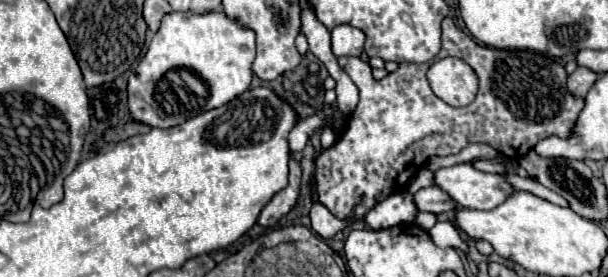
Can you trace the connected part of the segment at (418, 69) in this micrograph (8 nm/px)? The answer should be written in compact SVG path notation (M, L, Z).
M451 18L443 20L443 46L441 52L435 56L435 60L441 60L445 56L461 56L471 68L475 68L479 76L477 98L465 108L451 108L433 94L425 78L425 72L429 68L427 62L425 64L401 62L395 72L387 74L383 80L375 80L371 76L371 66L365 60L353 56L339 58L339 66L349 74L353 84L359 88L359 104L349 118L347 130L339 136L335 146L319 154L315 160L319 202L327 206L331 214L335 214L337 218L347 218L349 214L355 214L355 218L361 220L363 214L377 202L385 200L397 190L403 190L413 178L413 172L419 170L429 156L455 154L471 142L489 144L507 158L521 158L529 150L533 150L533 146L539 140L547 136L563 136L563 138L571 136L571 128L575 126L575 120L583 110L585 100L573 96L567 90L567 72L563 64L537 52L497 50L481 46L475 40L471 40L463 30L459 30Z

